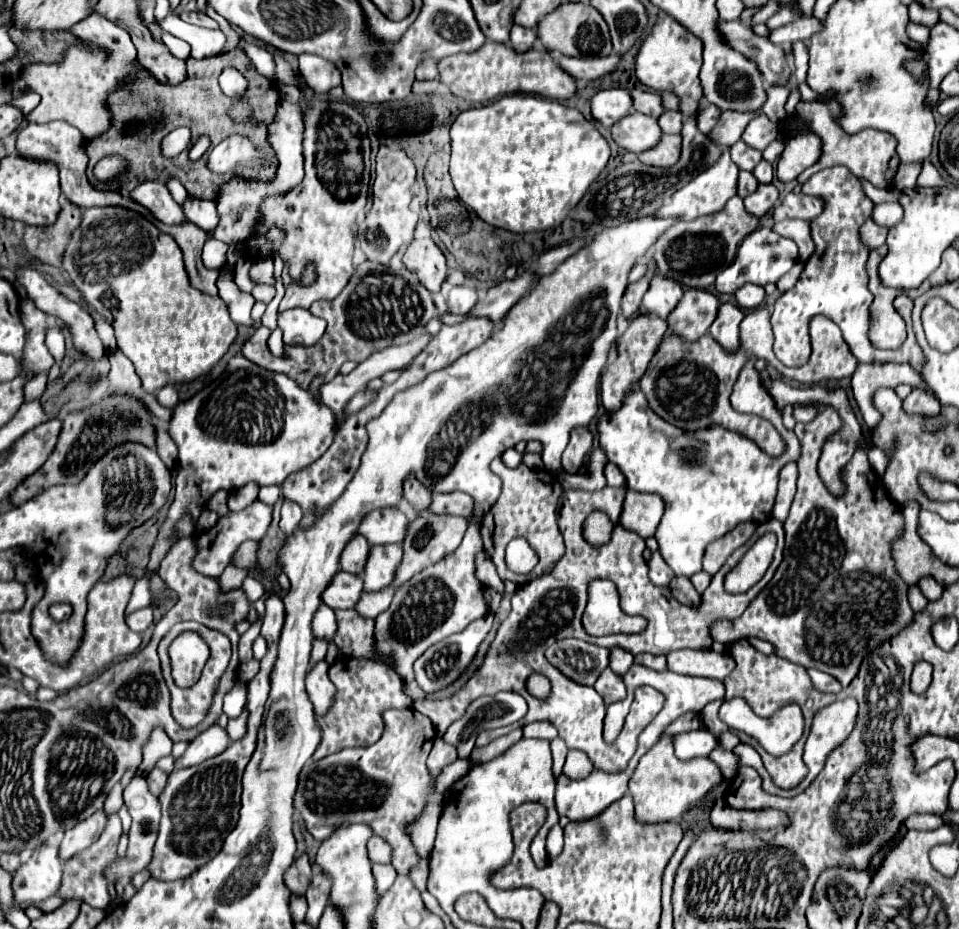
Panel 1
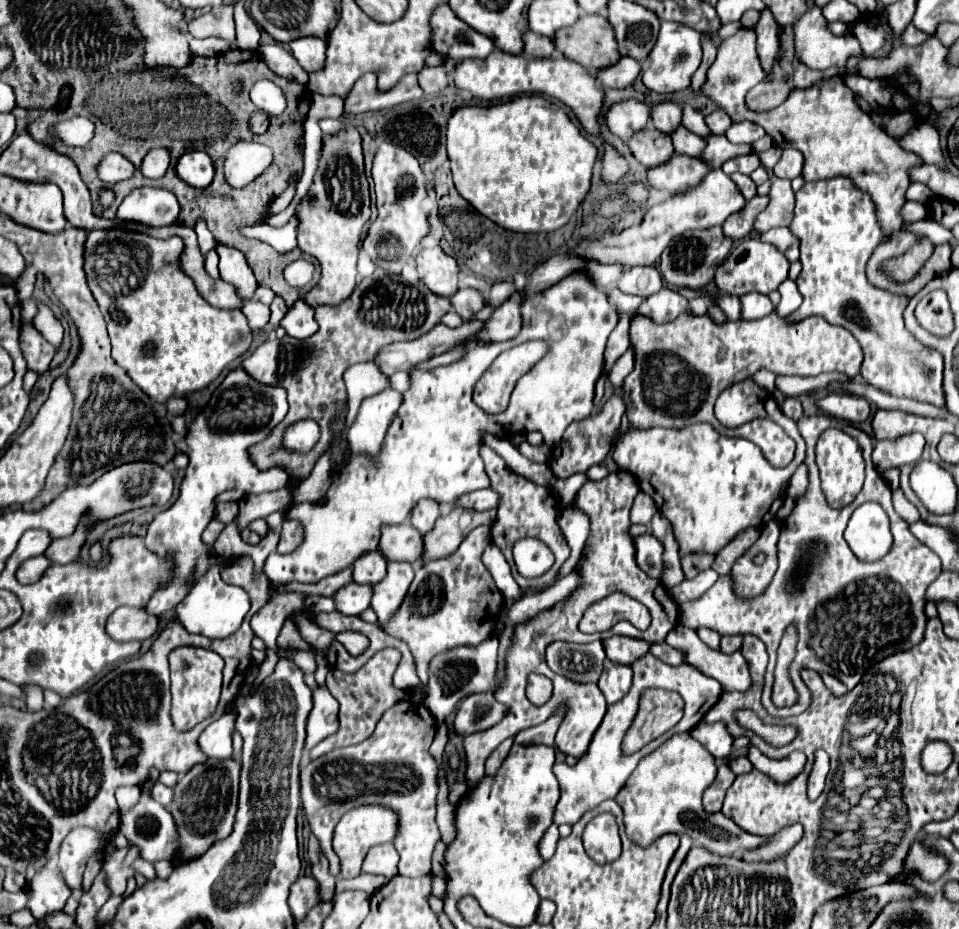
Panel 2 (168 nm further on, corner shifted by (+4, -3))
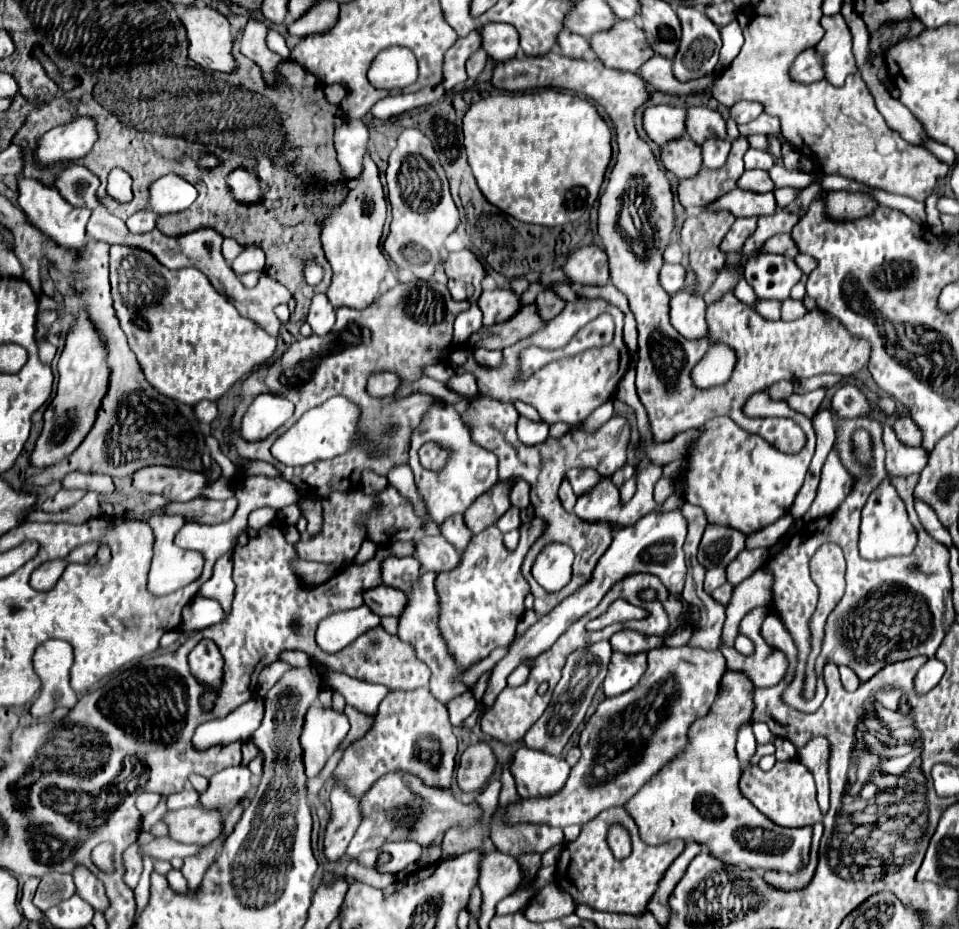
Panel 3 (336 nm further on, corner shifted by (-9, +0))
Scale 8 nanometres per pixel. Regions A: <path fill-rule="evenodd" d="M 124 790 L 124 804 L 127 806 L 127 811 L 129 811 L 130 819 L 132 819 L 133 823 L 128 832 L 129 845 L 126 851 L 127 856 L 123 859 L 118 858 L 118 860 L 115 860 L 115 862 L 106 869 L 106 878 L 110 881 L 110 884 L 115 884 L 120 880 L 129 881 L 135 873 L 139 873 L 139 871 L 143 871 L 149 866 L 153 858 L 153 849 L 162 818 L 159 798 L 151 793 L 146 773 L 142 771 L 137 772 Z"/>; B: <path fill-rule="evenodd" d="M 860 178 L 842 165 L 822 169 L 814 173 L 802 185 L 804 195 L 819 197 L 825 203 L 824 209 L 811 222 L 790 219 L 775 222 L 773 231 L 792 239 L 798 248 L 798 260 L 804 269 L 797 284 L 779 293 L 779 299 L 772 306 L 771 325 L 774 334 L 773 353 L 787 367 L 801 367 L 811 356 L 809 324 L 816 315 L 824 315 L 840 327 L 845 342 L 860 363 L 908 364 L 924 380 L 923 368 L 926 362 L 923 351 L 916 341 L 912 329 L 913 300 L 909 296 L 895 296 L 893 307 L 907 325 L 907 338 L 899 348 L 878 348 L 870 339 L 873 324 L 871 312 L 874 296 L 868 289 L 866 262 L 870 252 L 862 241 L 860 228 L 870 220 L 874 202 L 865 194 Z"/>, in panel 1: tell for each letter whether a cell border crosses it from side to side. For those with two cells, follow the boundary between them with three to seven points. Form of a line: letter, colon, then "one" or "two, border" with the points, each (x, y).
A: one
B: two, border (810, 222), (809, 233), (814, 250), (803, 263)

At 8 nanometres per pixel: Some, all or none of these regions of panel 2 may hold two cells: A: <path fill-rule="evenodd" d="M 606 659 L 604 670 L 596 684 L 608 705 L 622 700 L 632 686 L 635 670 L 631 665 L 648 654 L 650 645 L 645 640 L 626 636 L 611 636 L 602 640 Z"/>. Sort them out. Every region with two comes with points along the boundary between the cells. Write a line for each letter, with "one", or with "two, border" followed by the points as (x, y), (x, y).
A: two, border (606, 659), (618, 663), (630, 666)

